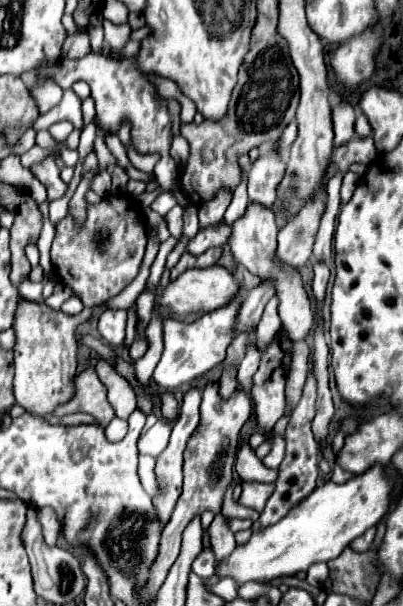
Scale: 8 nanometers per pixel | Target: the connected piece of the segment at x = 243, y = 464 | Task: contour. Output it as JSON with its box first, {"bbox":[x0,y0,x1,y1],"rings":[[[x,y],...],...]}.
{"bbox":[236,440,278,482],"rings":[[[244,440],[236,458],[236,472],[242,480],[258,480],[258,482],[274,482],[278,478],[276,470],[268,470],[262,466],[260,458],[254,454],[250,444]]]}

